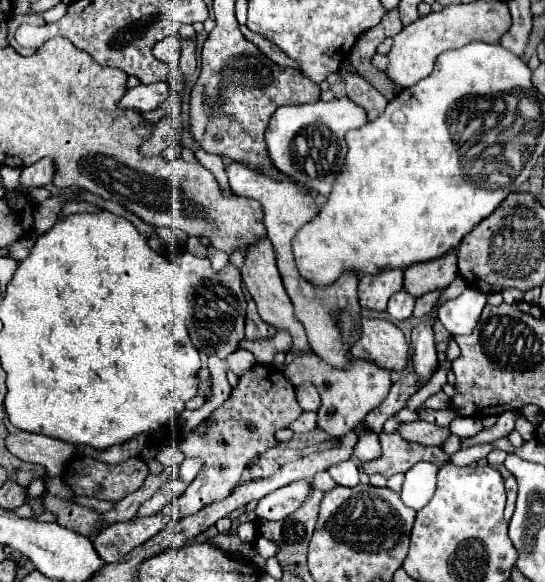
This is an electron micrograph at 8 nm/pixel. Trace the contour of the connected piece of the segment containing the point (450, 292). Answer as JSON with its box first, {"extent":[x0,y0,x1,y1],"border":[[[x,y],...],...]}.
{"extent":[435,278,467,308],"border":[[[455,278],[455,280],[453,280],[453,282],[443,290],[443,296],[439,298],[439,304],[435,304],[435,308],[439,308],[441,304],[445,304],[445,302],[451,300],[451,298],[457,298],[465,288],[467,288],[467,284],[463,284],[461,278]]]}

